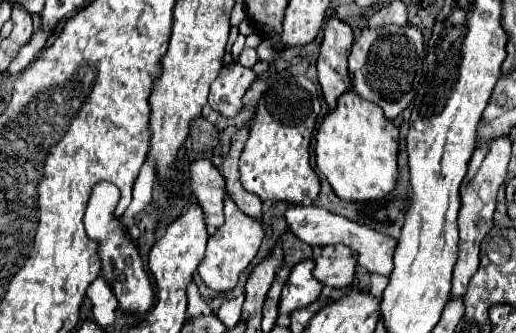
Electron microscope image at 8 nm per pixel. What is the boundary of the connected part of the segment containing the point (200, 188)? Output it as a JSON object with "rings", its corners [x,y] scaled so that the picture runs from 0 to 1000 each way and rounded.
{"rings":[[[407,477],[376,483],[368,502],[368,574],[380,586],[380,604],[388,610],[399,676],[403,682],[426,682],[434,676],[434,532],[415,502]]]}

